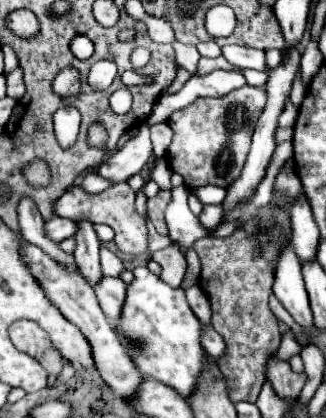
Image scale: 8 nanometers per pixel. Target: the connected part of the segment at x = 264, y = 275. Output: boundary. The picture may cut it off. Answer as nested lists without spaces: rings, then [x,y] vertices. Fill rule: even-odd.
[[[269,202],[257,210],[253,220],[241,224],[231,236],[201,238],[195,242],[195,250],[203,266],[199,286],[211,300],[213,328],[223,336],[229,348],[217,366],[227,380],[227,394],[233,402],[257,400],[265,382],[267,360],[279,348],[279,322],[269,310],[269,296],[279,254],[289,244],[289,238],[289,212],[275,202]]]

